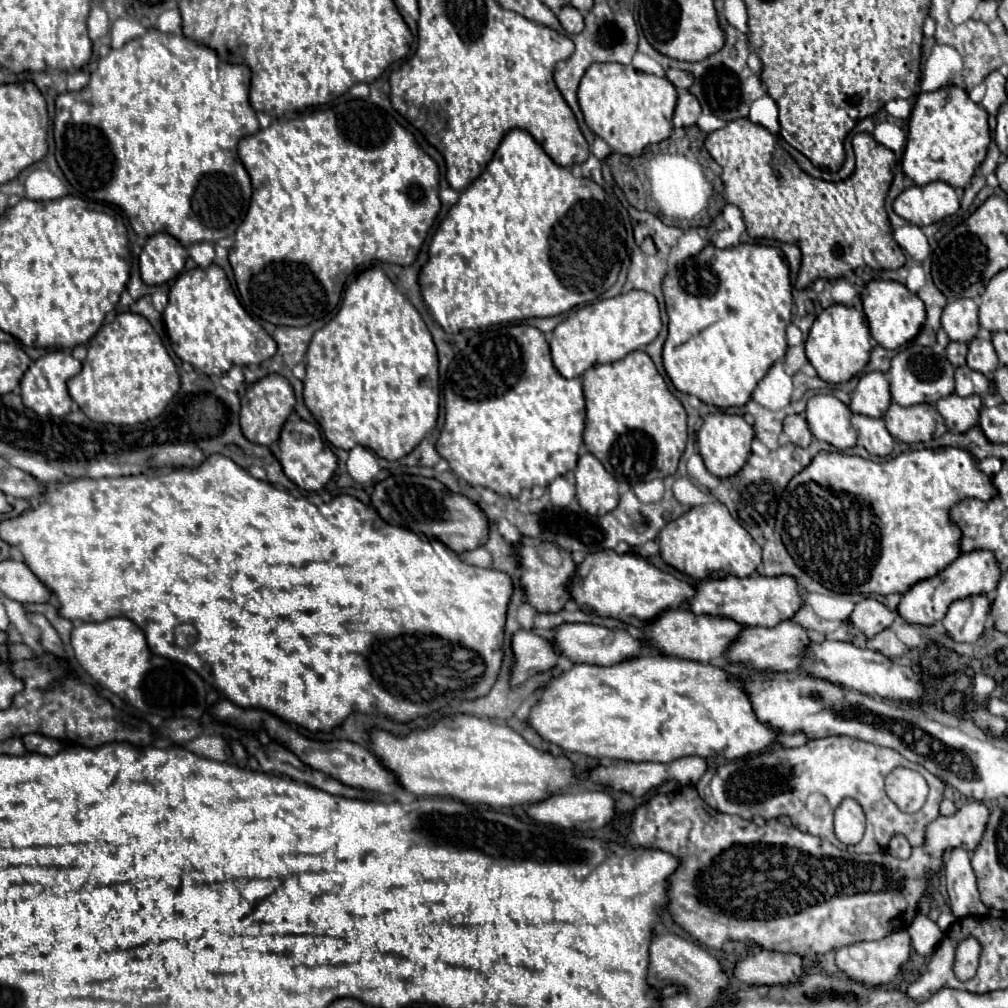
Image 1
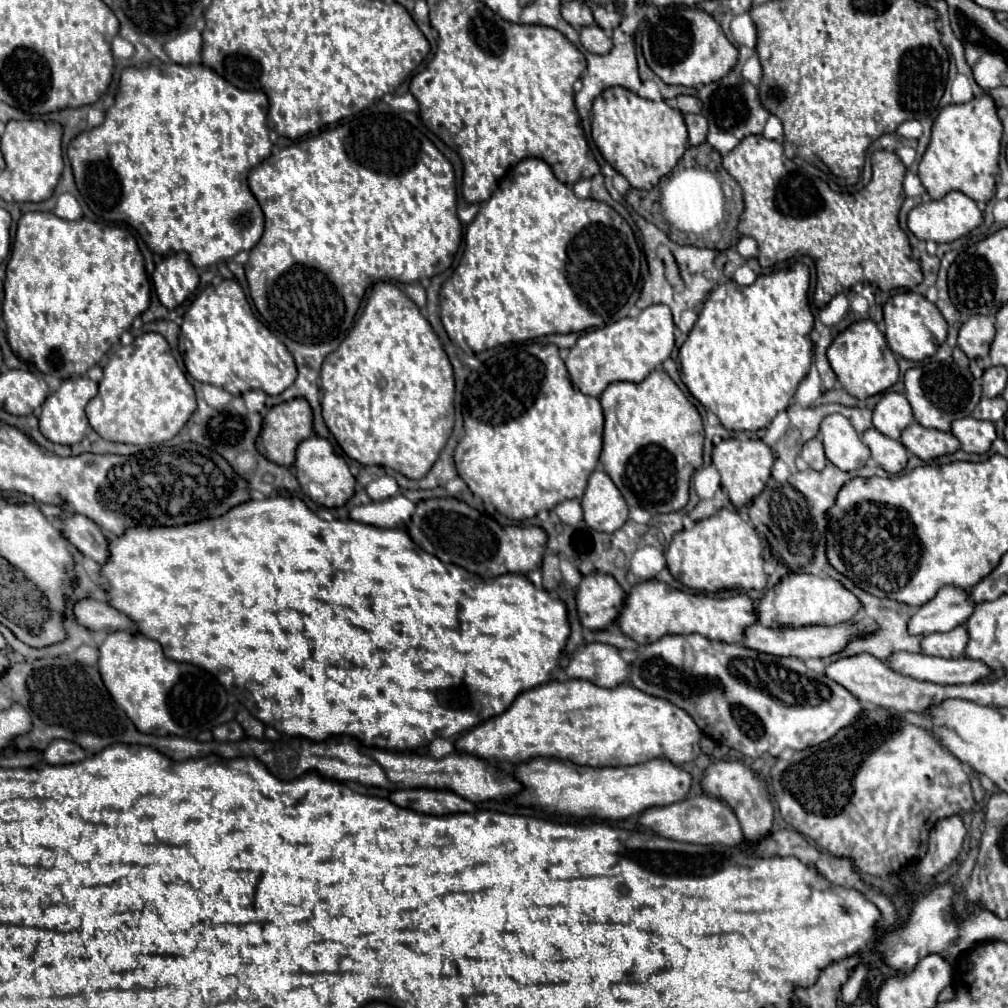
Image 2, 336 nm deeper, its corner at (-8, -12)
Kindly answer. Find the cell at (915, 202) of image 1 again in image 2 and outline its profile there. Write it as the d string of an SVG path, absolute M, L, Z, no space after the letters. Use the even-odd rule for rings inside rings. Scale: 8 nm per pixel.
M948 192L940 200L926 200L926 202L918 204L916 208L912 208L908 214L910 232L920 240L934 240L936 244L952 242L952 240L968 234L970 230L974 230L980 224L982 224L982 212L978 210L976 202L962 192Z

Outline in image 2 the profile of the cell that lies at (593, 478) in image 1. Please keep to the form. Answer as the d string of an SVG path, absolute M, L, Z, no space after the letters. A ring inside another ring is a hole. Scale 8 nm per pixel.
M594 470L582 496L584 522L598 532L616 532L628 520L628 506L606 472Z

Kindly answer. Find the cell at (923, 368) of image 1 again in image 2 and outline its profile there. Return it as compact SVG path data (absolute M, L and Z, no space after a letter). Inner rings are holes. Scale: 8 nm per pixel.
M924 362L916 368L910 368L904 376L904 386L916 422L922 424L924 428L936 428L944 432L950 430L952 420L970 416L982 398L980 382L974 376L966 372L966 380L964 380L964 370L960 372L956 366L948 366L946 370L942 362Z

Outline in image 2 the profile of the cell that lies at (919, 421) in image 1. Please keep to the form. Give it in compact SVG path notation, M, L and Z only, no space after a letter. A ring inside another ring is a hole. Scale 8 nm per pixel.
M912 422L908 428L904 428L900 442L924 462L944 454L952 454L960 446L960 442L956 442L956 436L952 432L924 428L918 422Z

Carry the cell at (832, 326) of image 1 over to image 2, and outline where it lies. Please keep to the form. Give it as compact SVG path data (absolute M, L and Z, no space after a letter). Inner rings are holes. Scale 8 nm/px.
M860 320L840 332L834 342L828 346L828 362L842 384L842 388L858 400L886 392L898 380L898 364L888 348L884 334L872 320Z

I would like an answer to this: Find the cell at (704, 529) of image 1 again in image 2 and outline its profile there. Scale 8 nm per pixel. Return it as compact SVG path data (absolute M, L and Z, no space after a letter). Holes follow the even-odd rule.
M720 510L714 516L696 522L692 530L682 530L672 536L666 550L670 574L684 586L700 592L720 590L762 590L766 586L762 542L756 530L736 512Z

